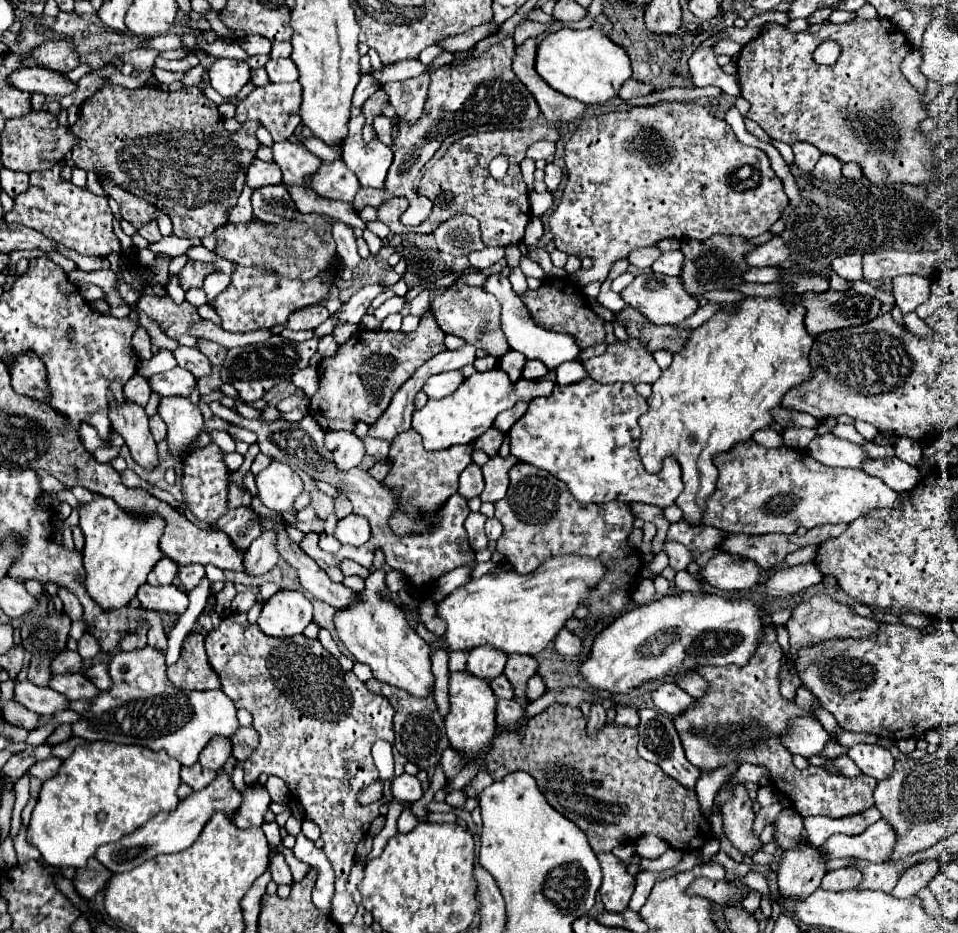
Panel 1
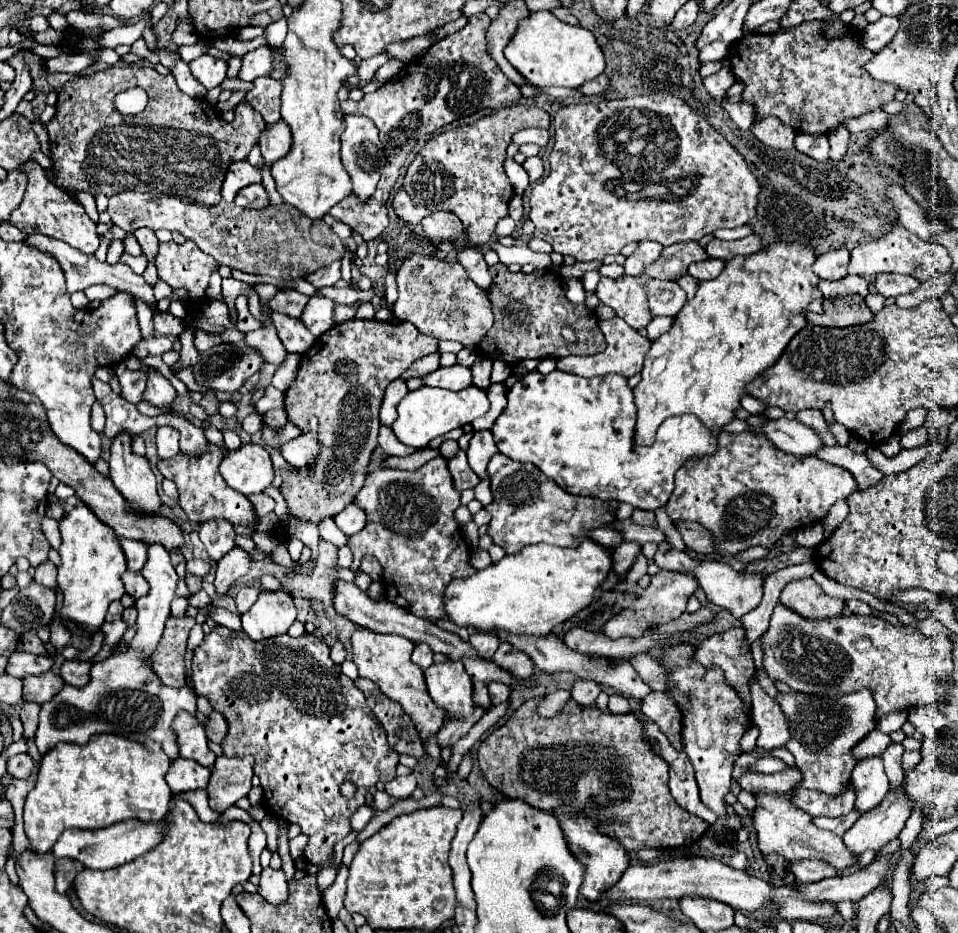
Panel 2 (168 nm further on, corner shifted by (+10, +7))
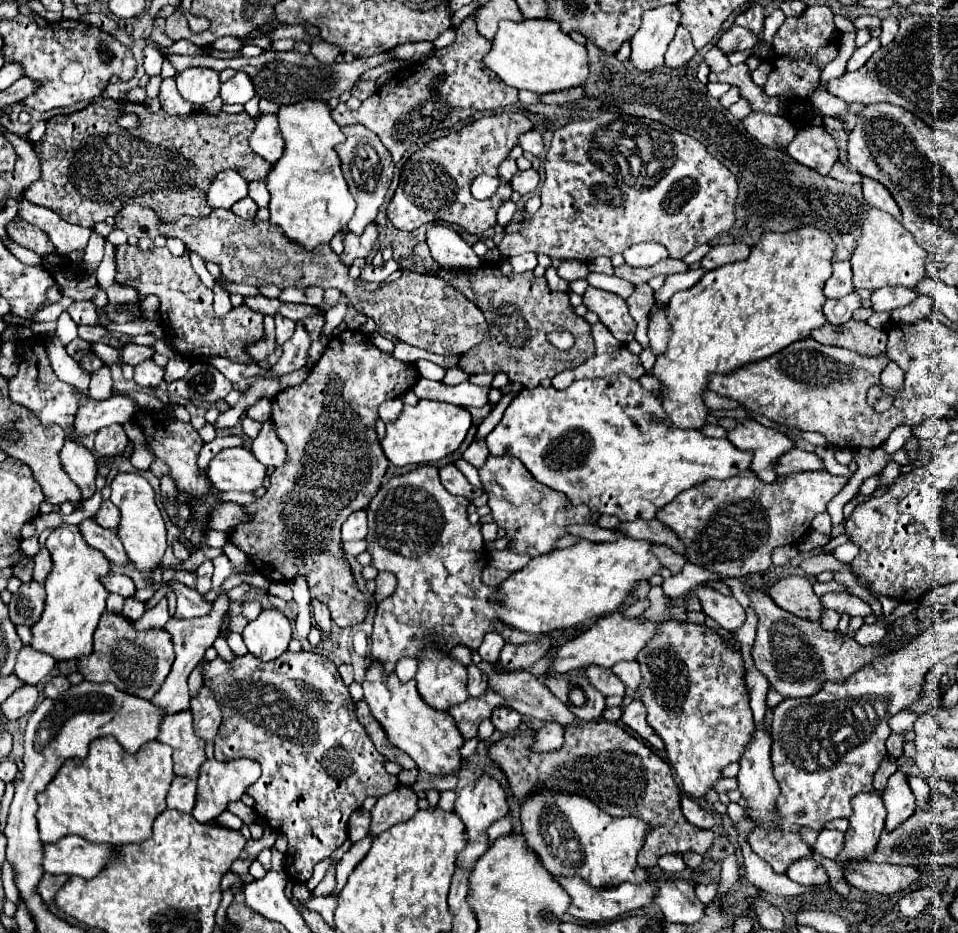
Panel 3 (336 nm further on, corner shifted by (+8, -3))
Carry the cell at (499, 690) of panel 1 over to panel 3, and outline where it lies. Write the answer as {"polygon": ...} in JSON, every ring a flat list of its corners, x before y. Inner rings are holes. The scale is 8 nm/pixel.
{"polygon":[[496,708,492,712,492,718,490,720,492,720,492,724,496,726,498,732,508,734,508,732,512,732,512,730,518,728,522,716,516,710,512,710,512,708]]}

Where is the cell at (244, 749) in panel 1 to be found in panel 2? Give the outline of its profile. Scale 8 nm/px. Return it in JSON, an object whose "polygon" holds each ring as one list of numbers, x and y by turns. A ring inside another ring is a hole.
{"polygon":[[214,712,212,716,208,716,210,722,206,726,206,734,208,734,208,740,220,744,224,738,226,738,226,732,228,732,228,724,226,724,226,718,220,714,220,712]]}

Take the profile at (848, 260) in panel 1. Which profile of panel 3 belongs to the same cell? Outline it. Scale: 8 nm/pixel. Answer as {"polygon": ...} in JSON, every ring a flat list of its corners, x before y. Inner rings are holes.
{"polygon":[[836,262,832,276,826,280,826,286,824,286,826,298,842,298,842,296,850,294,852,290,854,288,852,288,850,262]]}

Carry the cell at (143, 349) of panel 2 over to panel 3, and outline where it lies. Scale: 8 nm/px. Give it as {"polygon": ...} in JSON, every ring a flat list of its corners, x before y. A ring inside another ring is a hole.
{"polygon":[[126,344,122,348,122,362,124,364,130,364,130,366,136,366,144,360,150,360,154,354,154,350,150,346,136,346,136,344]]}

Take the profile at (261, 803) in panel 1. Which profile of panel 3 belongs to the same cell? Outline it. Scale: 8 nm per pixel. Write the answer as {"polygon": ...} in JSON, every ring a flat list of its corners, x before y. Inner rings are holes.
{"polygon":[[238,758,238,760,228,760,228,762,218,762,218,760,206,760,200,766,200,774,198,774,198,790,196,790,196,806,192,810,192,816,198,822,210,822,216,816,220,816,226,806,234,800,240,800,244,790,254,784,260,776,260,764,256,764,254,760,246,760,246,758]]}

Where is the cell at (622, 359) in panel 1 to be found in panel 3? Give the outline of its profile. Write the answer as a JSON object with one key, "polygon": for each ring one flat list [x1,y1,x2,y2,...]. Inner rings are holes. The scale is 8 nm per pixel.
{"polygon":[[600,322,590,326,590,334,594,338,596,352,592,358,584,360,580,366,572,370,564,370,552,378,554,388,568,388,572,382,582,378,602,378,610,374,626,374,630,378,640,378,644,374,644,368,636,354,628,352,622,342,618,342,606,326]]}

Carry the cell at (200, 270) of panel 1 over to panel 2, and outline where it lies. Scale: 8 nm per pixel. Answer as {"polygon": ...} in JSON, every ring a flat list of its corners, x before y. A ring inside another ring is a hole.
{"polygon":[[188,240,184,244,160,244,156,254,156,268,158,278,172,288,186,288,190,302,204,302,208,280,212,272,218,270,218,262]]}

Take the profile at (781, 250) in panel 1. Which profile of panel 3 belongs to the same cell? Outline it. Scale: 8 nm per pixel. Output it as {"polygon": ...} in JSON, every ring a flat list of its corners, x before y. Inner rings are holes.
{"polygon":[[742,242,718,244,718,246,710,248,710,252,700,260,700,264,702,264,704,270,714,270,722,264,740,262,740,260,746,260,746,258,748,258,748,246,744,246]]}

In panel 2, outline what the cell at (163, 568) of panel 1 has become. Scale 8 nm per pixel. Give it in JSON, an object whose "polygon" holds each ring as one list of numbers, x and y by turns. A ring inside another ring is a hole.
{"polygon":[[120,538,120,544,122,544,122,550,124,550,126,560,128,560,128,570,142,572,144,564,146,564,146,546,142,542,126,540,126,538]]}

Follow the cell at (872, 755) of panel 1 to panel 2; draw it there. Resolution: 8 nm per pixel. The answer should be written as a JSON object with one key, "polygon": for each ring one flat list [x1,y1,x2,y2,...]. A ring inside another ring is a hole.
{"polygon":[[880,756,860,758,852,772,852,784,856,788,856,808,868,812,884,800,888,792,888,780]]}

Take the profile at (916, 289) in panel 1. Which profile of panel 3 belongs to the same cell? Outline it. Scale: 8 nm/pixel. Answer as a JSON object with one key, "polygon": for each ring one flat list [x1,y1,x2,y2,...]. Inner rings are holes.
{"polygon":[[896,286,896,288,880,288,872,292,872,310,874,312,884,312,884,310,896,310,900,306,910,304,916,298,916,290,908,290,904,286]]}

